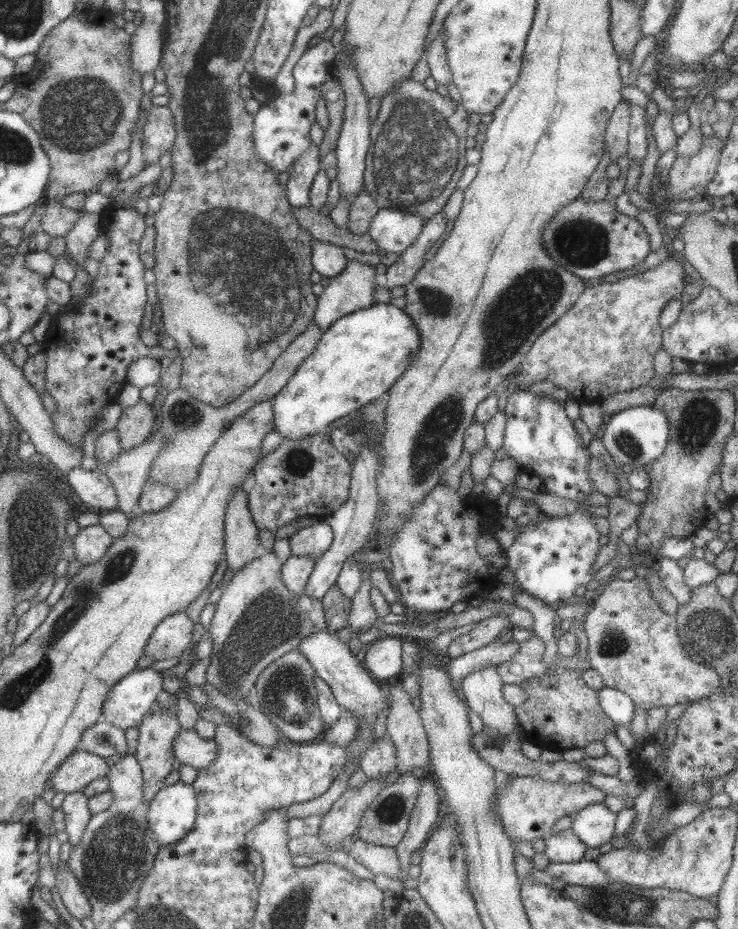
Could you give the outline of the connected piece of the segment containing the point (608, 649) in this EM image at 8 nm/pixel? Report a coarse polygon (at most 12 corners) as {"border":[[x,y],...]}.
{"border":[[645,578],[598,588],[588,662],[636,708],[718,690]]}

